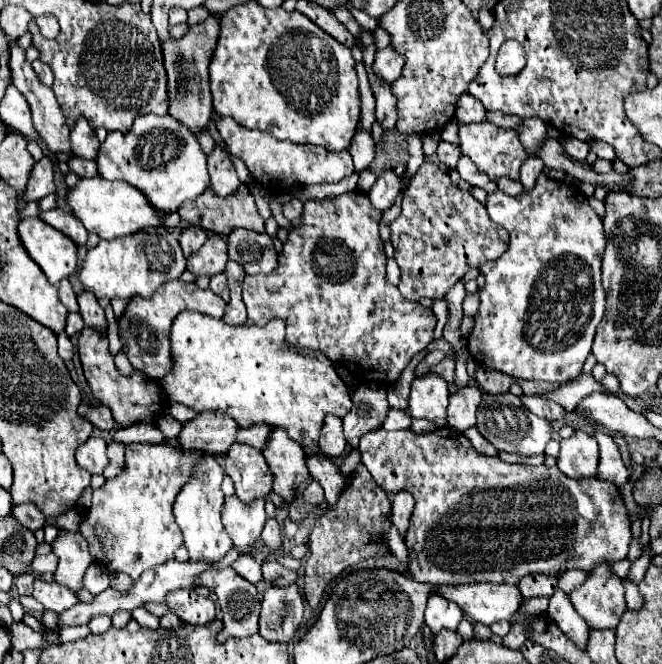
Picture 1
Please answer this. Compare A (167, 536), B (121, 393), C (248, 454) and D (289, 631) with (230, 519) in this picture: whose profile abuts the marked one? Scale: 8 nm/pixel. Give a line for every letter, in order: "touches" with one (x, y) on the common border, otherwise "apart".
A: apart
B: apart
C: touches (248, 501)
D: apart

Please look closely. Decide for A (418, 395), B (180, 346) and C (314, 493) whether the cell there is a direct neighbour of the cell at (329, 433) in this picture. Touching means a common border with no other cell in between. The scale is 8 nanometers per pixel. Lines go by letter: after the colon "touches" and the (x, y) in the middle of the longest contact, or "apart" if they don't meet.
A: apart
B: touches (322, 425)
C: apart

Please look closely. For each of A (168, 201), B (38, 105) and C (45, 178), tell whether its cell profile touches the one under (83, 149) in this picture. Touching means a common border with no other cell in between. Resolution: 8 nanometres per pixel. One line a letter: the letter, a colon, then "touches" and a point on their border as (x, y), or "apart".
A: touches (97, 152)
B: touches (69, 142)
C: apart

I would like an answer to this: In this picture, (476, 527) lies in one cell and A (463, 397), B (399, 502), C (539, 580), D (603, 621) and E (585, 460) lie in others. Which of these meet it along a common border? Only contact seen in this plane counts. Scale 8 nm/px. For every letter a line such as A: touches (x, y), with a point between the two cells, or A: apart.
A: touches (455, 429)
B: touches (413, 507)
C: touches (536, 573)
D: touches (599, 563)
E: touches (572, 477)

